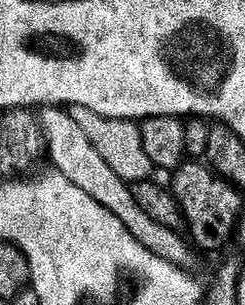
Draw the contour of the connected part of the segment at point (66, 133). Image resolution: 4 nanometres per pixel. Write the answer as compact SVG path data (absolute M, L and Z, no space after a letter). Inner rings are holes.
M45 106L40 109L37 119L47 147L48 159L51 158L52 167L56 171L69 178L73 186L85 190L85 194L89 194L93 202L101 202L101 206L105 206L105 210L109 210L113 218L118 218L121 226L125 226L125 230L129 230L129 234L133 234L133 238L137 238L137 242L141 242L145 250L153 250L153 254L157 254L157 258L165 262L173 262L180 266L190 265L192 245L180 233L161 226L161 222L153 222L153 218L149 218L149 214L141 210L132 185L122 180L109 166L109 162L101 157L81 126L74 122L70 111L59 106Z

